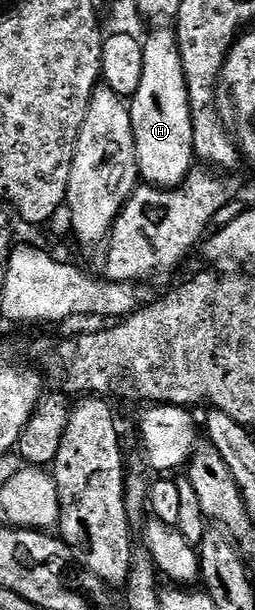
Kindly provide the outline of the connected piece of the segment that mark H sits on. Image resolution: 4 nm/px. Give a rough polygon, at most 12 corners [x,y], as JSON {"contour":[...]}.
{"contour":[[170,27],[143,40],[129,100],[140,177],[175,190],[197,164]]}

